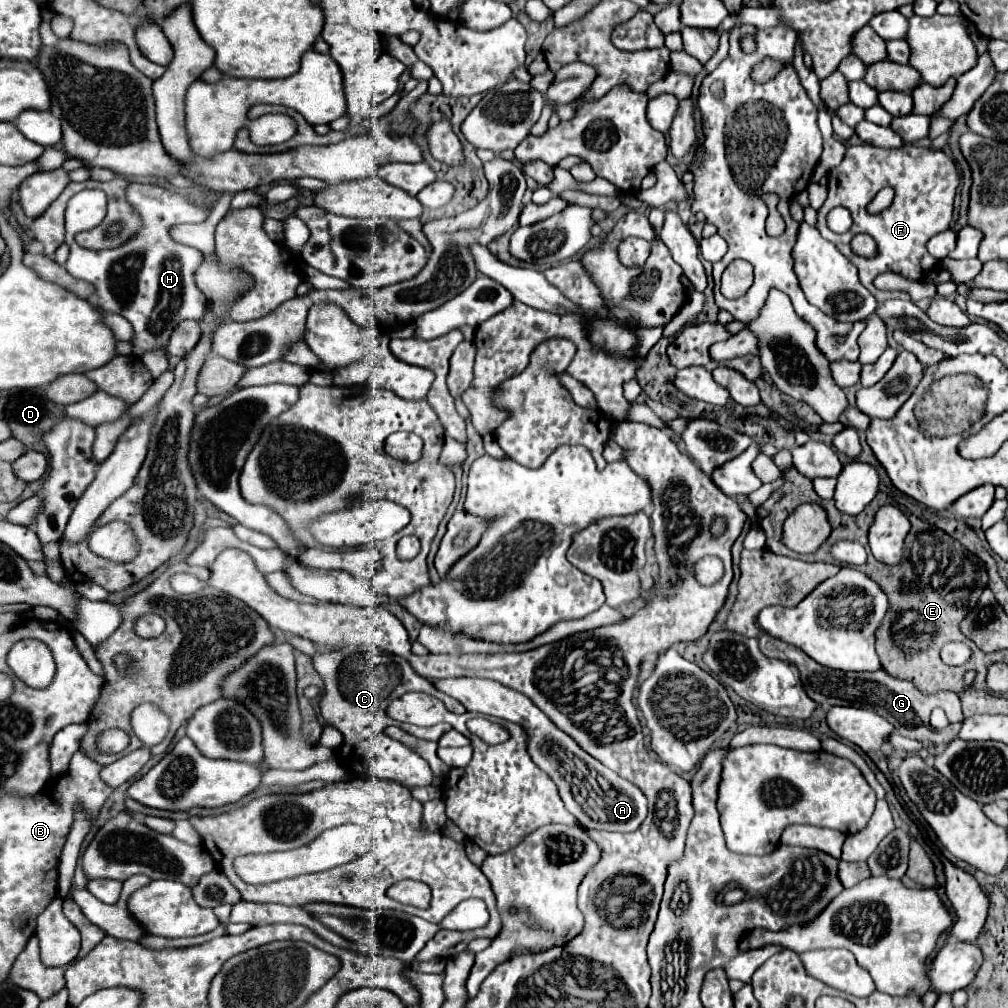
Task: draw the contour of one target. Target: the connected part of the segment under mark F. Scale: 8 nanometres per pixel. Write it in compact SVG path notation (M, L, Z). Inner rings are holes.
M863 143L863 145L847 147L845 159L829 171L827 179L829 179L827 183L829 197L823 203L823 207L817 211L815 227L819 229L819 233L853 261L853 265L859 269L861 283L873 293L877 303L883 303L887 299L909 299L909 293L905 291L881 291L873 287L873 279L879 273L893 271L913 281L925 281L927 275L937 269L939 261L929 255L927 241L933 235L951 227L953 199L961 183L961 175L955 161L943 151L935 151L925 145L905 145L901 149L889 151ZM883 187L895 189L893 203L881 213L869 213L867 205L873 201L875 193L879 193L879 189ZM837 205L847 207L853 215L853 227L845 235L831 233L825 223L825 215L829 213L829 209ZM857 233L867 233L875 239L877 257L871 259L857 257L851 251L851 239Z

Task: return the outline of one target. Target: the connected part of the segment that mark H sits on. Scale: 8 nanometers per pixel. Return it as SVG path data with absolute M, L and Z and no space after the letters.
M131 183L127 199L143 217L143 231L123 247L111 251L89 251L79 247L75 241L79 231L89 231L103 221L103 213L107 211L105 193L87 189L69 199L65 211L65 243L71 247L71 255L65 269L73 277L95 285L95 293L99 297L97 305L101 309L123 315L133 325L133 355L141 357L147 351L165 349L173 329L181 321L203 319L207 303L193 279L193 273L201 263L201 251L175 243L169 237L169 227L179 223L201 223L209 217L209 213L193 203L183 203L181 195L159 185Z

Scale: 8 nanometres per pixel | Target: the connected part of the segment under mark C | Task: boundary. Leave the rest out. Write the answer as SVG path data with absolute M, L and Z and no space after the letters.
M351 645L329 653L317 653L313 655L313 667L323 677L325 683L319 703L321 715L327 723L337 727L345 737L343 745L339 747L339 755L343 759L353 755L363 757L375 777L391 779L405 787L431 785L433 771L429 763L421 759L415 751L405 747L403 743L385 735L385 727L399 723L387 715L387 707L393 699L405 695L407 691L423 691L427 695L445 699L445 705L457 713L463 713L463 705L457 699L451 699L449 695L437 691L433 683L417 675L413 667L407 663L407 659L399 655L383 653L369 645Z

